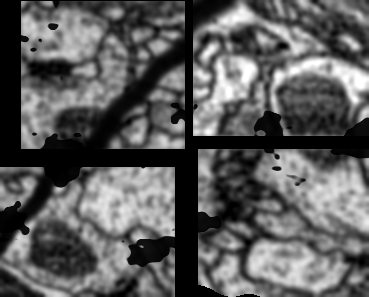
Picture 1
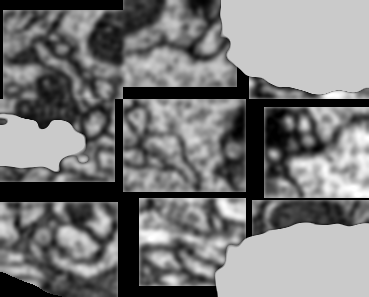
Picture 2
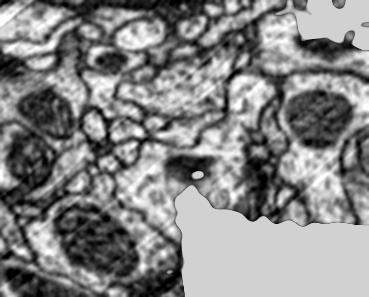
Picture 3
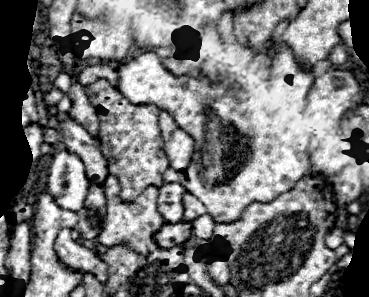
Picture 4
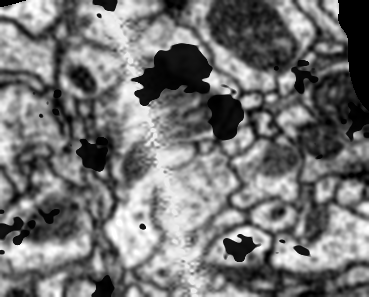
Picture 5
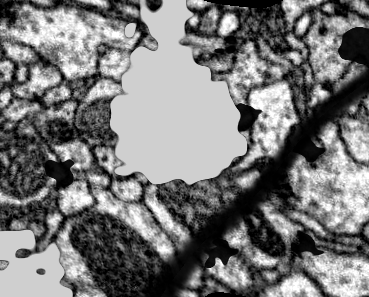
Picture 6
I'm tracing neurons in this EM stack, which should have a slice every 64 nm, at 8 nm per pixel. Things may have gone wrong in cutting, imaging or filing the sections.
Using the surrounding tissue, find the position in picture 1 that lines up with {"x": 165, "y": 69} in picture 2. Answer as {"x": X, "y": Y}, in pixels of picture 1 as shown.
{"x": 122, "y": 213}

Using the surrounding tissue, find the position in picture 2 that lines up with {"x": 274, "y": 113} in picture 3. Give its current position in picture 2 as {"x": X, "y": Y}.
{"x": 263, "y": 211}

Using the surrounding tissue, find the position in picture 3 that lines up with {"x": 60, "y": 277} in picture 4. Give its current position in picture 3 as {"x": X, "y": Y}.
{"x": 44, "y": 34}

